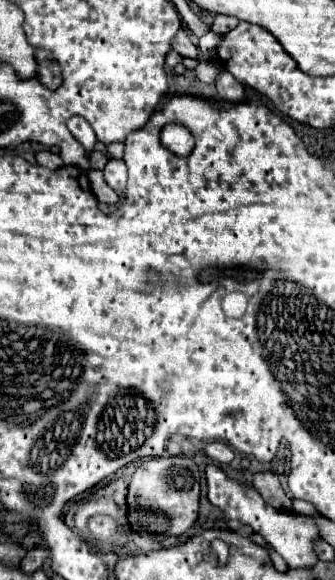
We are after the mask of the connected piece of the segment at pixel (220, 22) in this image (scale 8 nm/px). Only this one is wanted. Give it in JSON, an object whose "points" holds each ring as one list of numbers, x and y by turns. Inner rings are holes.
{"points":[[215,16,213,24,211,24,211,30,223,36,223,34,227,34,229,30,233,30,237,24,239,24,237,18,229,18,229,16]]}

